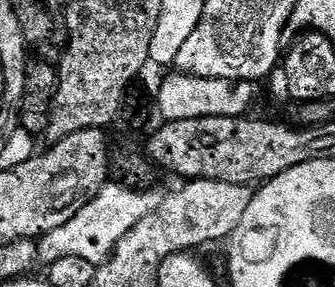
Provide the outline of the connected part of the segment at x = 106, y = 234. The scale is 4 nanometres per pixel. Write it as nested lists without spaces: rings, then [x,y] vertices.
[[[106,184],[99,190],[90,201],[85,202],[80,207],[80,211],[70,220],[66,220],[66,224],[62,224],[62,228],[54,228],[54,232],[45,234],[38,242],[38,258],[44,264],[50,264],[54,260],[62,260],[62,256],[82,256],[82,260],[90,260],[90,264],[96,267],[102,265],[112,254],[112,249],[118,244],[118,240],[122,240],[122,236],[126,236],[126,232],[130,232],[130,228],[134,228],[134,224],[138,224],[146,216],[150,216],[150,212],[154,212],[160,205],[161,195],[148,194],[152,192],[141,192],[139,190],[131,190],[119,184]]]

